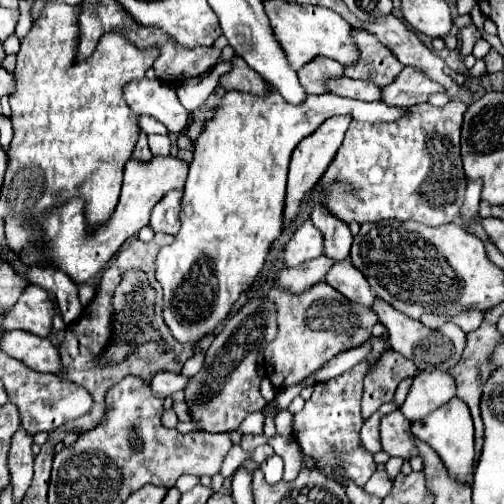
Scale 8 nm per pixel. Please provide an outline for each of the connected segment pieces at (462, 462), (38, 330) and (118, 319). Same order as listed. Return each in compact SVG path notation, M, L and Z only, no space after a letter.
M451 398L447 404L443 404L441 408L433 410L429 416L425 416L423 420L417 420L411 424L411 432L427 442L443 460L451 480L457 480L461 484L467 484L467 480L471 478L471 468L473 468L473 458L475 458L475 448L473 448L473 420L469 414L469 408L465 402L461 402L459 398Z
M27 286L17 304L1 318L5 330L25 330L35 336L47 336L51 330L51 318L55 316L53 300L37 286Z
M137 268L125 272L121 284L115 288L113 298L113 320L111 320L111 338L105 350L99 354L99 366L115 366L123 362L129 354L133 354L139 346L147 342L157 342L159 332L153 324L155 320L155 288L149 284L147 274L143 270L137 272Z

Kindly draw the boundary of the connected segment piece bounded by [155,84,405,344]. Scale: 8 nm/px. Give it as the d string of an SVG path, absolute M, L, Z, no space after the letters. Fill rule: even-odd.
M269 84L265 96L253 96L249 92L237 90L225 92L221 96L213 116L205 120L201 134L193 140L195 150L185 182L181 230L175 236L175 242L171 246L163 246L157 256L155 278L161 282L165 292L163 318L177 342L199 342L207 332L213 332L217 324L229 314L239 294L245 292L257 278L271 242L283 230L287 166L299 140L315 132L319 124L333 114L351 114L363 122L389 122L403 116L403 112L405 108L389 108L381 102L361 102L333 94L307 94L301 104L293 106Z

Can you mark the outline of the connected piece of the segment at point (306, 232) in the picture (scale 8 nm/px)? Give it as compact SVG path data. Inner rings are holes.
M305 220L303 226L293 232L291 240L285 244L283 254L285 266L299 266L323 254L323 236L311 220Z

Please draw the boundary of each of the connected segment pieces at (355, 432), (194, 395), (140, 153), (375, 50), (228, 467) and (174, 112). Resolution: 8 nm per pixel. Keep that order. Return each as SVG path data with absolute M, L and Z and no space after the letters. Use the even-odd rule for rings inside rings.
M373 337L373 350L363 362L359 362L351 370L347 370L345 374L331 378L329 382L315 384L313 396L305 402L303 410L293 416L293 436L299 442L299 446L303 448L303 452L307 456L315 456L319 460L319 464L325 468L325 474L329 474L329 470L335 466L343 466L347 470L347 476L357 486L365 486L365 482L377 470L373 454L369 454L359 442L359 428L363 424L361 406L359 406L363 388L359 386L359 380L365 376L365 372L375 362L375 358L383 350L388 349L390 346L385 340ZM333 450L337 450L341 454L341 462L333 460Z
M265 298L249 300L215 336L213 344L207 350L205 366L199 374L191 378L191 384L185 388L185 402L189 404L191 416L201 424L199 430L207 432L227 432L239 428L247 414L257 412L265 406L265 400L259 394L257 376L257 354L259 346L273 340L277 332L275 308Z
M143 132L137 138L135 150L133 150L133 158L137 158L137 160L151 160L153 158L153 154L151 154L151 150L147 146L147 134L143 134Z
M353 28L351 36L355 40L357 50L359 50L359 58L357 58L355 64L345 66L345 76L347 78L369 80L377 86L385 86L399 74L399 70L405 68L393 56L393 52L377 40L375 34Z
M233 446L233 448L227 452L227 456L225 456L223 464L221 464L219 474L221 474L223 478L227 478L229 474L233 474L233 472L241 466L241 462L243 462L245 458L247 458L247 454L241 450L241 446Z
M131 80L127 84L127 90L123 90L123 96L133 114L151 116L165 124L173 134L183 132L189 122L189 114L181 106L175 90L163 80Z

